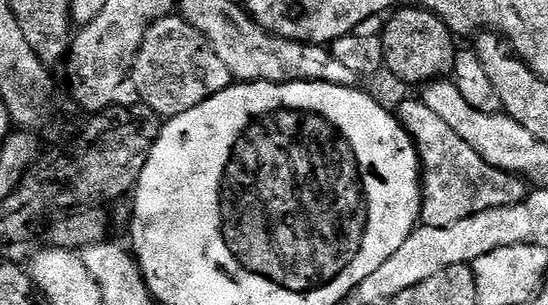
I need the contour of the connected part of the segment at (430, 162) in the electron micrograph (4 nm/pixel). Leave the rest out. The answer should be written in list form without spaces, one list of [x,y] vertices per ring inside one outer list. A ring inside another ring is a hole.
[[[422,99],[402,101],[394,108],[394,115],[416,143],[416,152],[420,155],[420,219],[423,226],[454,226],[454,222],[462,222],[462,218],[482,214],[482,210],[517,204],[528,195],[530,188],[525,181],[490,166],[490,162],[474,154],[474,150],[470,150],[438,114],[433,114]]]

